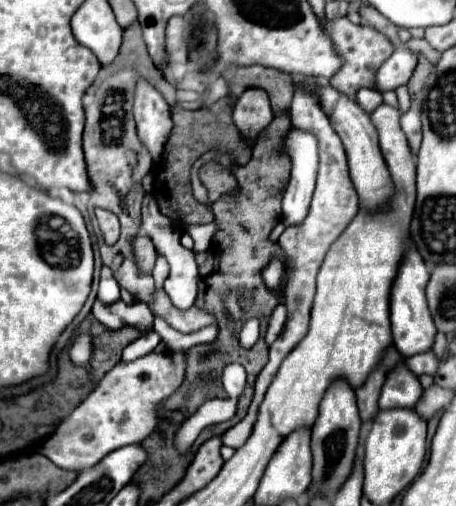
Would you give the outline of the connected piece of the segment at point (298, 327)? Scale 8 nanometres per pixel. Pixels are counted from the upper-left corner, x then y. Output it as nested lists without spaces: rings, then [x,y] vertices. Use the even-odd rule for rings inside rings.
[[[299,86],[293,94],[293,104],[291,104],[291,124],[295,128],[303,128],[303,130],[311,130],[317,134],[319,138],[319,176],[317,176],[317,186],[315,186],[315,194],[313,194],[313,202],[309,206],[309,214],[307,218],[299,224],[299,226],[287,226],[285,232],[279,236],[279,244],[285,250],[291,268],[289,268],[289,284],[285,288],[285,306],[289,310],[287,314],[287,322],[285,328],[281,332],[281,336],[269,346],[269,362],[265,364],[265,368],[259,372],[259,378],[255,380],[255,394],[253,394],[253,402],[245,414],[245,418],[235,424],[233,428],[229,428],[221,442],[223,446],[231,446],[231,448],[239,448],[243,446],[243,442],[251,436],[253,424],[255,424],[255,416],[257,416],[257,408],[273,380],[273,376],[279,370],[279,364],[283,362],[283,358],[303,340],[303,336],[307,334],[309,328],[309,312],[313,306],[313,296],[315,296],[315,276],[321,268],[321,262],[329,250],[329,246],[339,238],[339,234],[347,228],[347,224],[353,220],[353,216],[359,212],[359,200],[357,200],[357,192],[353,188],[351,176],[349,176],[349,166],[347,166],[347,154],[345,148],[339,140],[339,136],[335,134],[335,130],[331,128],[329,120],[325,118],[323,110],[319,108],[319,104],[315,102],[313,96],[307,94],[307,88]]]

